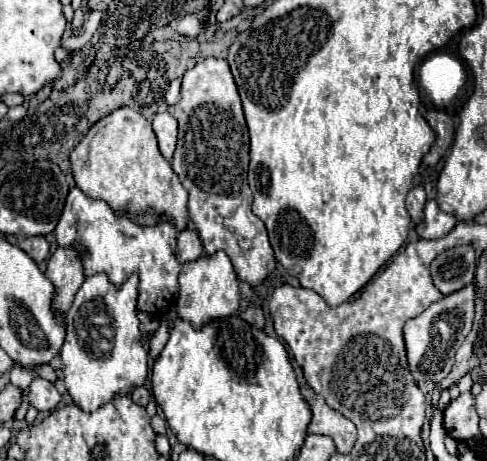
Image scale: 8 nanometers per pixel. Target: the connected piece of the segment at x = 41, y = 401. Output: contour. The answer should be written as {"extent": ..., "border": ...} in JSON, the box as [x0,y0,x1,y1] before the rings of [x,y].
{"extent":[29,376,61,412],"border":[[[37,376],[29,386],[29,400],[31,400],[31,406],[35,406],[37,410],[49,412],[49,410],[57,408],[61,394],[57,392],[57,388],[49,380]]]}

